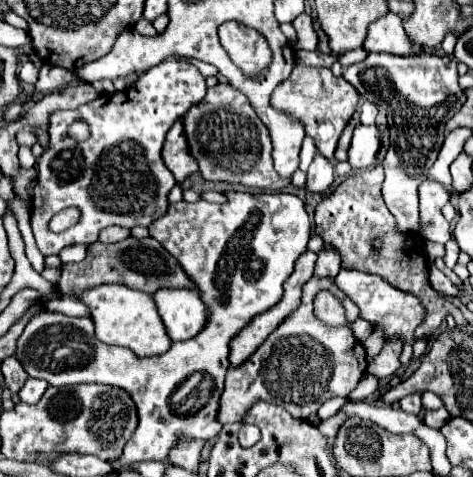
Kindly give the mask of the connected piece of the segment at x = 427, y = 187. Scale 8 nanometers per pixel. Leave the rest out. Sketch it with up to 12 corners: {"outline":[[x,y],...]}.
{"outline":[[420,184],[420,234],[446,244],[452,228],[442,216],[442,186]]}

